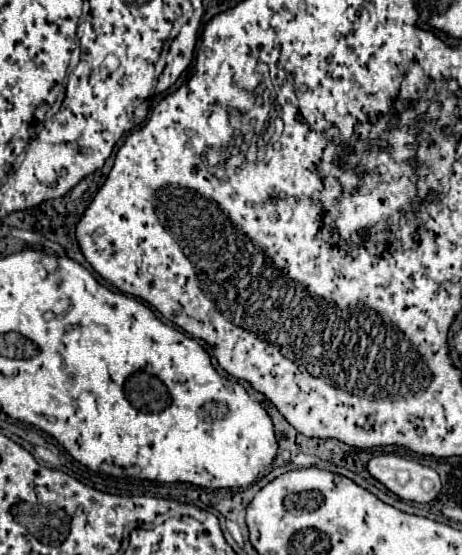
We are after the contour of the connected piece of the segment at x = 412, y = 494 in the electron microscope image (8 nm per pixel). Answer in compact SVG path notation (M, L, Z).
M382 453L368 462L368 472L390 492L408 502L428 504L440 492L438 474L412 458Z

